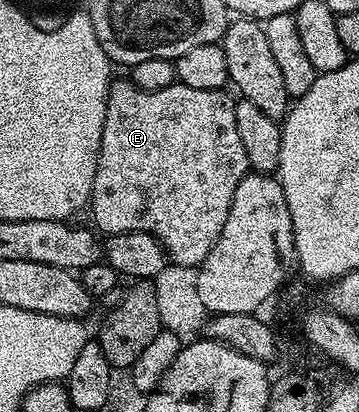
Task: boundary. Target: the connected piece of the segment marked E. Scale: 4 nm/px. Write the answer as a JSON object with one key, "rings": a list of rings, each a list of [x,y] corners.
{"rings":[[[113,79],[108,91],[106,122],[102,126],[102,142],[90,201],[90,213],[92,212],[93,220],[91,223],[101,233],[145,232],[160,240],[166,249],[167,259],[173,265],[199,269],[206,254],[214,250],[214,242],[218,242],[218,234],[222,234],[222,226],[226,226],[226,214],[230,214],[230,202],[234,198],[234,190],[238,190],[238,182],[242,182],[242,178],[249,175],[250,172],[246,150],[242,146],[242,138],[238,138],[236,106],[233,97],[228,97],[226,93],[227,91],[224,90],[194,90],[194,86],[186,86],[179,82],[166,86],[166,90],[143,92],[138,85],[132,83],[131,79]]]}

